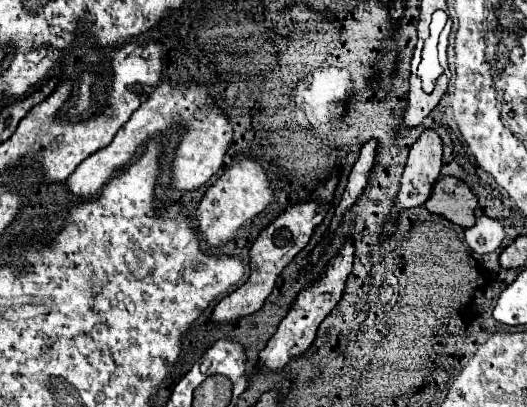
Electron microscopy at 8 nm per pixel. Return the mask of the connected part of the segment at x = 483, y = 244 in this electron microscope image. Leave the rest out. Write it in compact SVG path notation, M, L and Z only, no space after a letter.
M480 216L476 224L466 230L466 242L478 254L494 252L502 244L502 240L504 240L502 222L490 216Z

